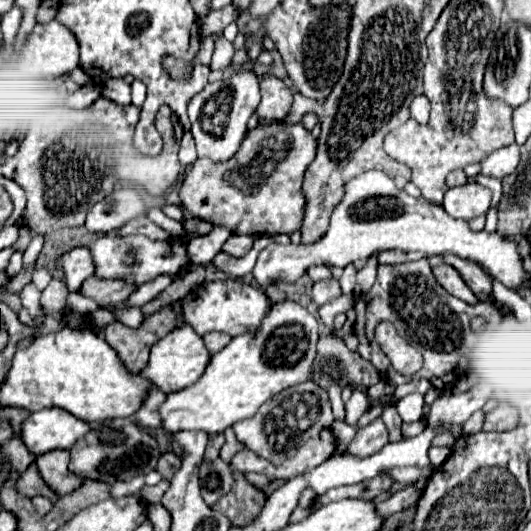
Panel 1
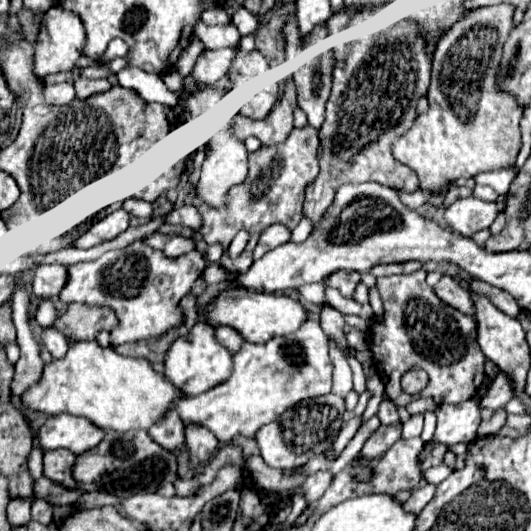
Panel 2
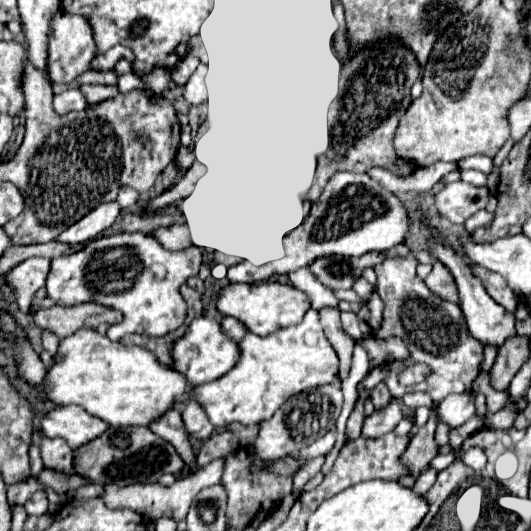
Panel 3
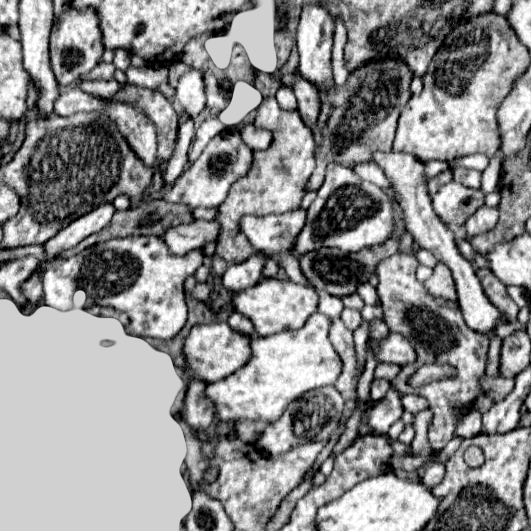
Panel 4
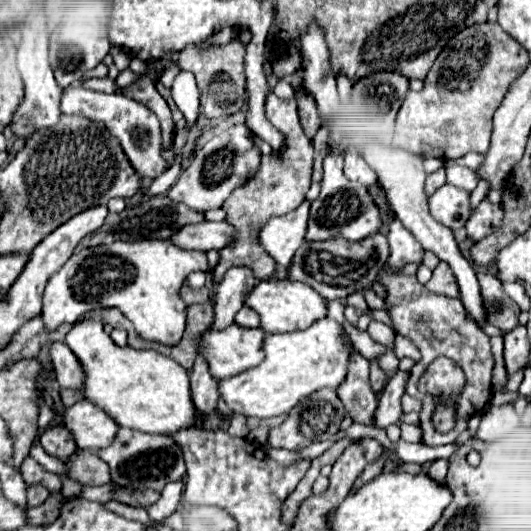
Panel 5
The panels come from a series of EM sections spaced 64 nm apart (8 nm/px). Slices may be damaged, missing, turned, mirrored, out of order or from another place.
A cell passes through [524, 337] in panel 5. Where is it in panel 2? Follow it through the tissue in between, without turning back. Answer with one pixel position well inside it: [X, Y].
[500, 395]

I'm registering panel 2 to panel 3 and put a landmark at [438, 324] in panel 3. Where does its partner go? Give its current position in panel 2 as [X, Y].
[444, 335]

